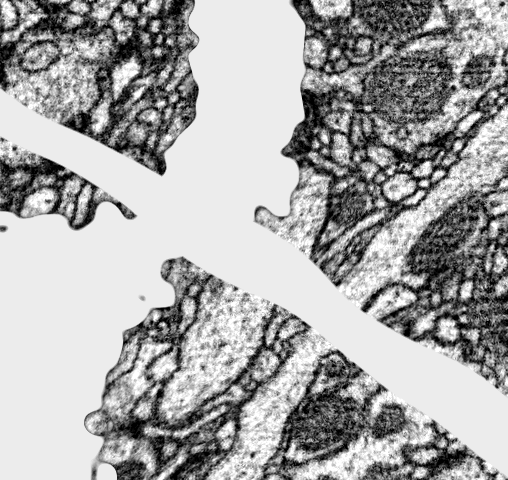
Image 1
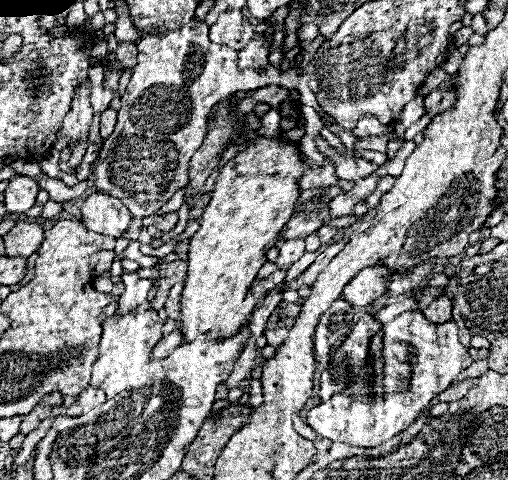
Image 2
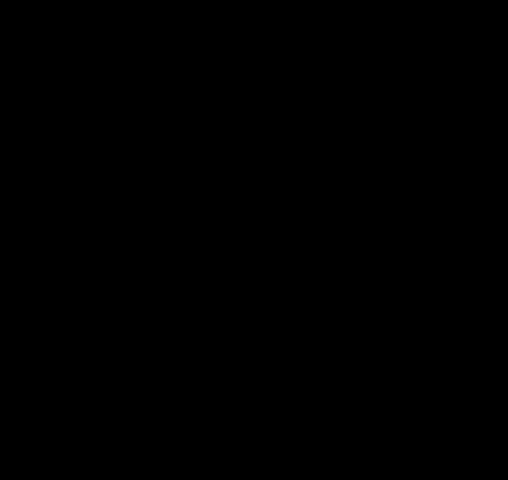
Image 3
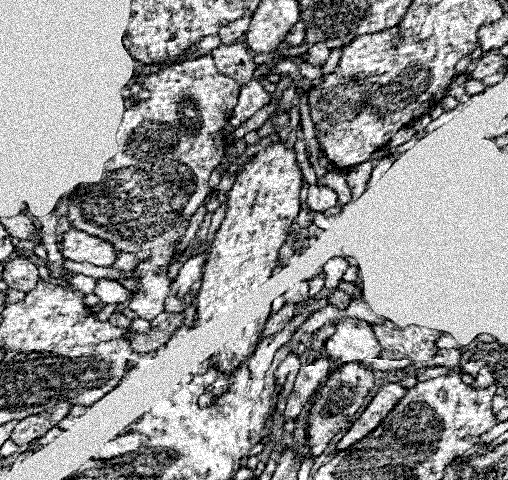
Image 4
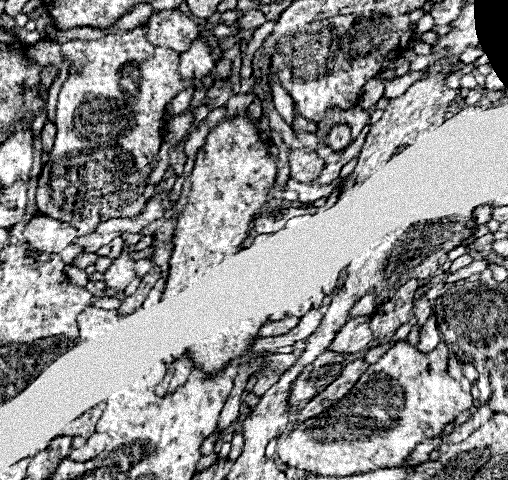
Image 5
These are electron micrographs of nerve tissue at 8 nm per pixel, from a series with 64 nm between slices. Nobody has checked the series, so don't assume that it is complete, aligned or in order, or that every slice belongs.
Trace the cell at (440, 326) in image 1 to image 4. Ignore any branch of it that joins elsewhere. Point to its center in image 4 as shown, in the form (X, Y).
(485, 379)

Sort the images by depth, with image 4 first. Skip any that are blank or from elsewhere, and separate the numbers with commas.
4, 5, 2, 1

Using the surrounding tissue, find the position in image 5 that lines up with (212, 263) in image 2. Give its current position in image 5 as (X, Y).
(195, 255)

